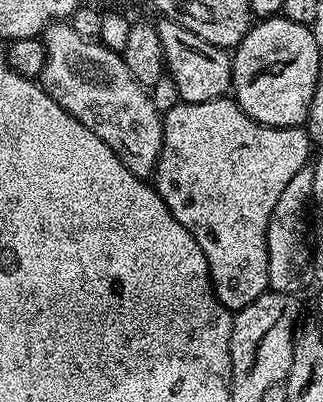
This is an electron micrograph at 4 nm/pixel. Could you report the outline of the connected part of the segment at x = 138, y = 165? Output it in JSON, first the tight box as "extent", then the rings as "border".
{"extent":[38,20,164,179],"border":[[[64,20],[49,22],[44,29],[42,41],[46,48],[46,64],[38,81],[45,92],[76,120],[86,124],[94,136],[101,138],[118,155],[122,164],[134,172],[134,176],[151,179],[156,173],[160,149],[164,143],[162,115],[154,108],[151,93],[145,86],[138,84],[134,76],[130,76],[130,68],[126,68],[123,57],[95,38],[78,36],[78,32],[74,32],[74,28]]]}

